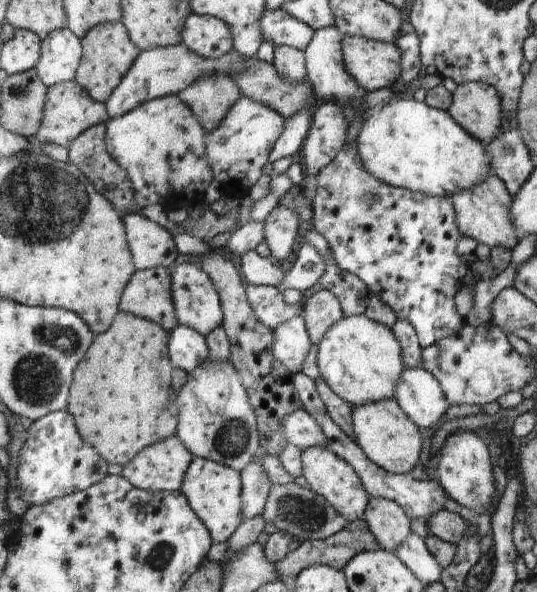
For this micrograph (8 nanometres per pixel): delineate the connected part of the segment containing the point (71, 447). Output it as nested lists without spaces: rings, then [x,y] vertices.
[[[58,410],[33,421],[23,433],[19,469],[19,493],[30,506],[43,505],[65,495],[87,490],[108,475],[107,460],[84,439],[80,439],[75,416]]]

